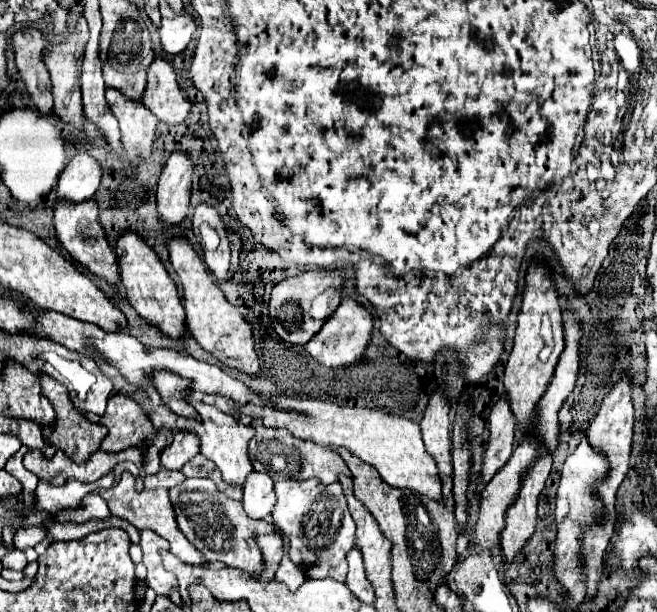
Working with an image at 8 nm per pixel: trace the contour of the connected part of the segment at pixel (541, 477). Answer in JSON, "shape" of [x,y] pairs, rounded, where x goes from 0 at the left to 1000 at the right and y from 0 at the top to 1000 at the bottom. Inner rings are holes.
{"shape":[[[828,742],[822,745],[822,752],[816,752],[816,758],[804,768],[804,775],[795,784],[795,797],[785,820],[770,837],[770,863],[764,869],[764,902],[773,918],[782,918],[788,912],[788,905],[813,873],[819,810],[837,775],[837,761],[840,761],[837,742]]]}

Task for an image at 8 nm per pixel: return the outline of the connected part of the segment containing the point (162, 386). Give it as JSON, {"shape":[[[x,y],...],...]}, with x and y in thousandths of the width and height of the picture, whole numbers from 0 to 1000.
{"shape":[[[234,608],[231,627],[237,631],[237,637],[247,647],[247,657],[268,676],[274,680],[289,680],[289,683],[301,683],[301,676],[295,673],[292,663],[283,660],[280,647],[283,647],[283,631],[286,621],[277,621],[274,614],[262,611],[262,608]]]}

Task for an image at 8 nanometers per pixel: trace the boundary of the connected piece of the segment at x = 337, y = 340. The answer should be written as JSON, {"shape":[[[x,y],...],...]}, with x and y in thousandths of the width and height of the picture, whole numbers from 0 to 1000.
{"shape":[[[527,484],[511,503],[511,510],[496,523],[490,539],[466,562],[466,572],[490,598],[530,598],[557,575],[557,569],[566,559],[566,539],[569,539],[569,516],[548,493]]]}

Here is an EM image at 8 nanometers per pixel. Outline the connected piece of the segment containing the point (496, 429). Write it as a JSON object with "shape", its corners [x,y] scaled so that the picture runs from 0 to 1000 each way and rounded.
{"shape":[[[773,641],[761,647],[746,673],[746,722],[737,742],[737,765],[734,765],[734,794],[770,758],[782,735],[785,716],[785,686],[776,673]]]}

